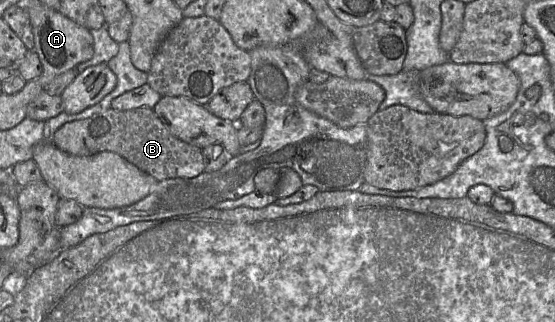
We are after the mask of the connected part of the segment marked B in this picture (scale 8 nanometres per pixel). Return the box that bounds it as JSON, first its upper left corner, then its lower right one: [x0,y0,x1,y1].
[52,107,205,181]

